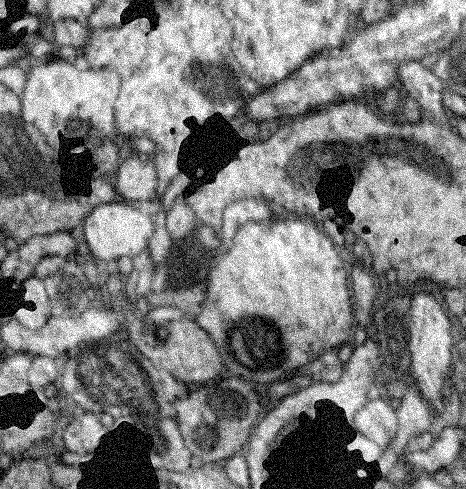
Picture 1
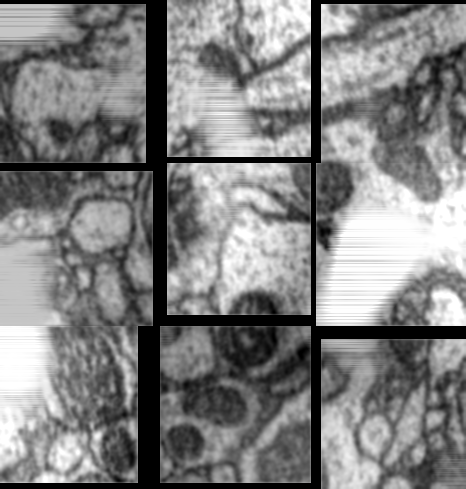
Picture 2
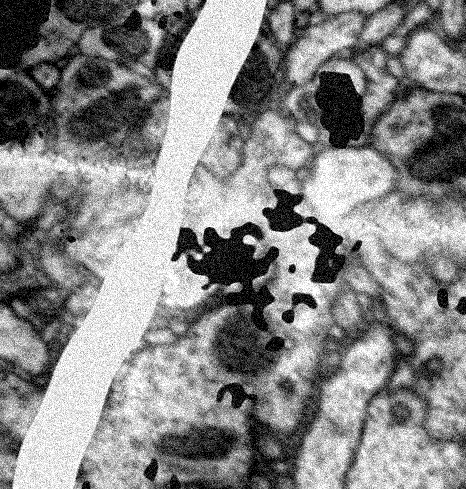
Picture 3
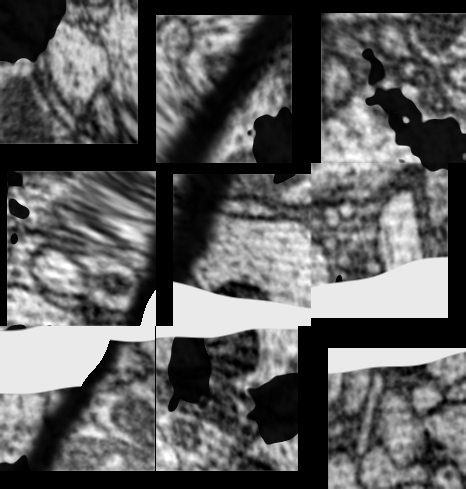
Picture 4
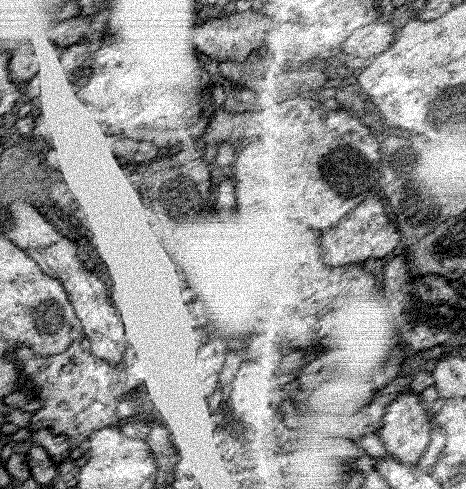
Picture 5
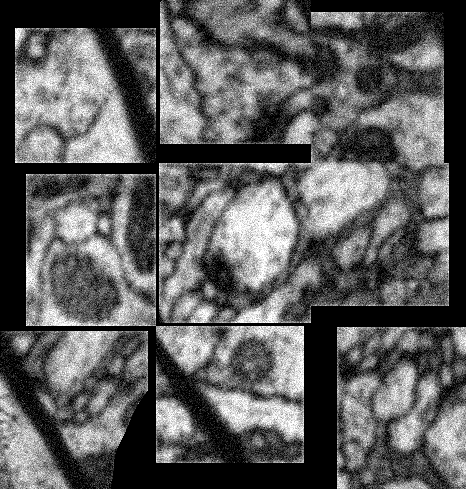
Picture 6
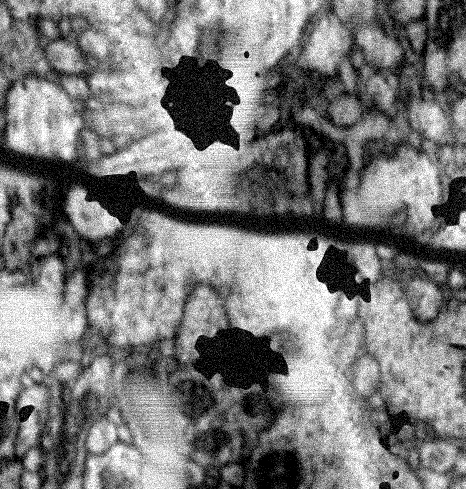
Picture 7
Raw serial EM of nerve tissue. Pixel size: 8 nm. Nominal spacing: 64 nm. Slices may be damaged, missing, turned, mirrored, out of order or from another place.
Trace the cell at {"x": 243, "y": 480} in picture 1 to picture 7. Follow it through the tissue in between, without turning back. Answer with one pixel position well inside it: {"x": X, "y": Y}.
{"x": 233, "y": 475}

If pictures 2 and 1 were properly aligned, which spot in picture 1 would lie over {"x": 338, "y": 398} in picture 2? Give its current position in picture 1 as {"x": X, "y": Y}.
{"x": 337, "y": 385}

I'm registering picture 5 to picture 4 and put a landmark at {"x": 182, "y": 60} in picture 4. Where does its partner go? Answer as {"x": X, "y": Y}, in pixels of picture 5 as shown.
{"x": 40, "y": 346}

